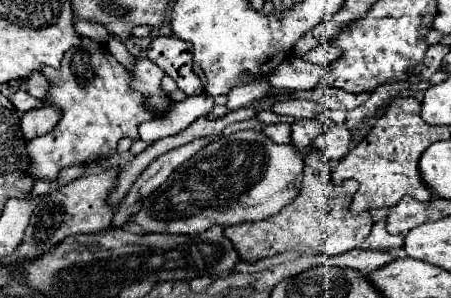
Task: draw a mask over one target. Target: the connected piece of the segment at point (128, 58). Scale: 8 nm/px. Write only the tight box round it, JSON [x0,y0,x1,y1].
[107,37,133,67]

